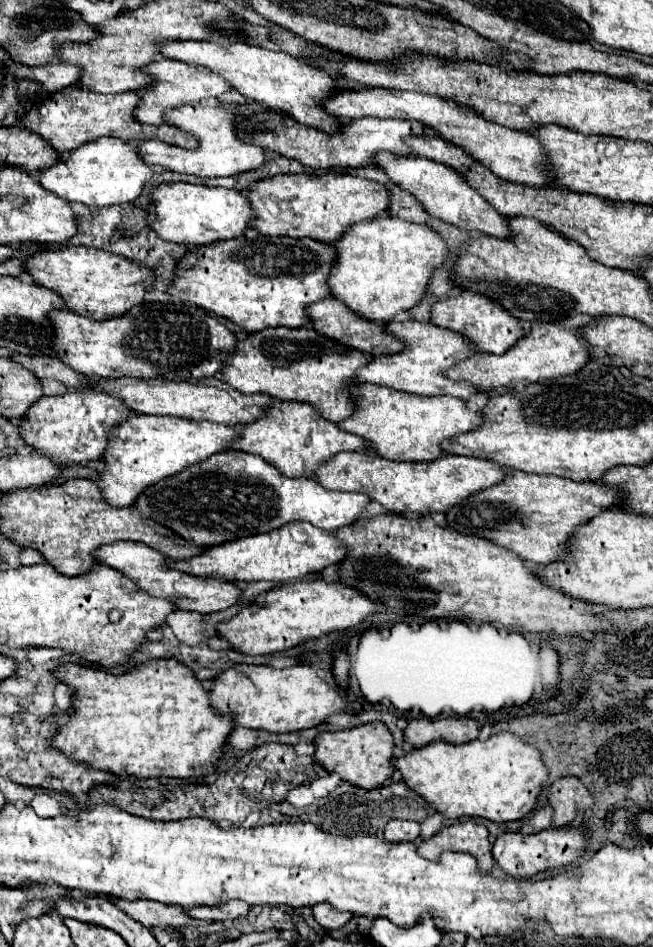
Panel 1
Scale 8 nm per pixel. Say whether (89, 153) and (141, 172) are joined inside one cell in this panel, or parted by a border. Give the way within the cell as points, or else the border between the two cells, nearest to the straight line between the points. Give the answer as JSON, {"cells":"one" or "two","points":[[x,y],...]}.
{"cells":"one","points":[[91,152]]}

